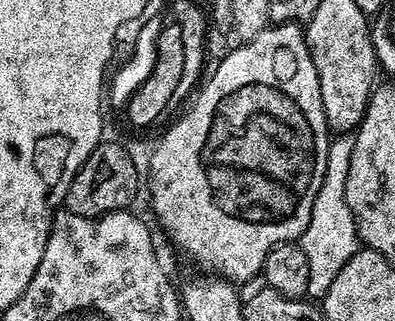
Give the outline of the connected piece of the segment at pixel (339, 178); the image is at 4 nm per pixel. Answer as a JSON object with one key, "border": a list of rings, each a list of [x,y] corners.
{"border":[[[348,132],[341,133],[329,141],[322,188],[318,188],[318,196],[314,196],[310,224],[306,224],[304,234],[298,239],[298,245],[302,252],[306,252],[306,261],[310,267],[307,297],[312,300],[323,299],[330,284],[334,284],[334,276],[342,272],[346,260],[350,260],[350,256],[354,256],[358,249],[354,216],[346,204],[346,172],[350,172],[350,156],[354,152],[355,143],[355,137]]]}

